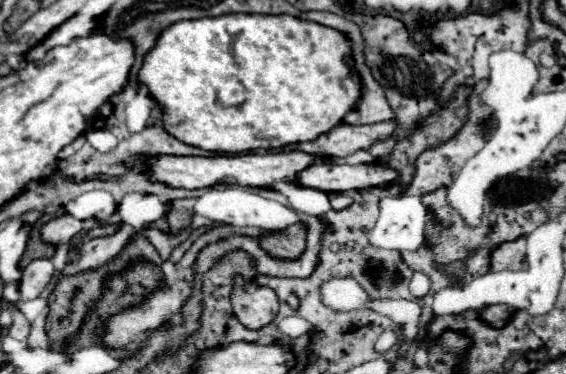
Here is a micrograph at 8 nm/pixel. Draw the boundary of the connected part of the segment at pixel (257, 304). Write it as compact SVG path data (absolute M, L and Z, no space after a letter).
M237 278L233 292L233 312L245 328L261 330L275 320L279 312L279 300L271 288L259 288L253 282L243 284L243 280Z

